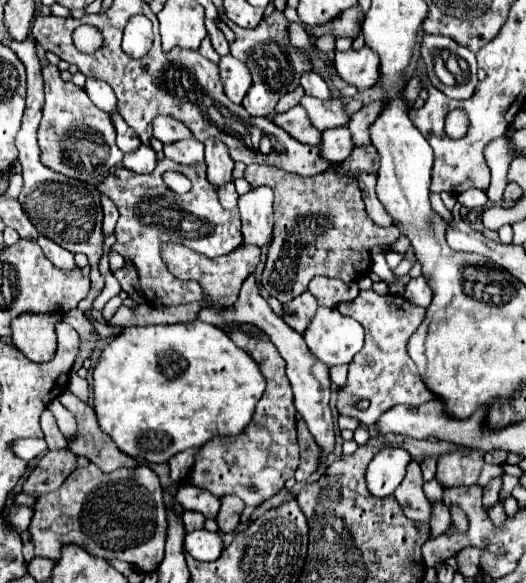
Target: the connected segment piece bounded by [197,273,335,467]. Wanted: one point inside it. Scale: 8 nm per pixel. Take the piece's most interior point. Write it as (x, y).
(309, 378)

